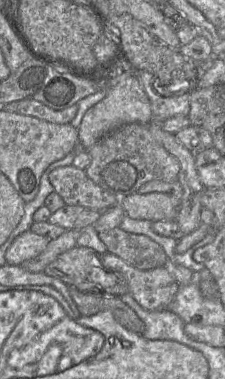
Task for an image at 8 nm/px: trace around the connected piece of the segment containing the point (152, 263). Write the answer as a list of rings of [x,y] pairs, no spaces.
[[[120,227],[99,231],[98,236],[110,252],[140,270],[165,267],[168,257],[155,241],[142,234],[129,233]]]

